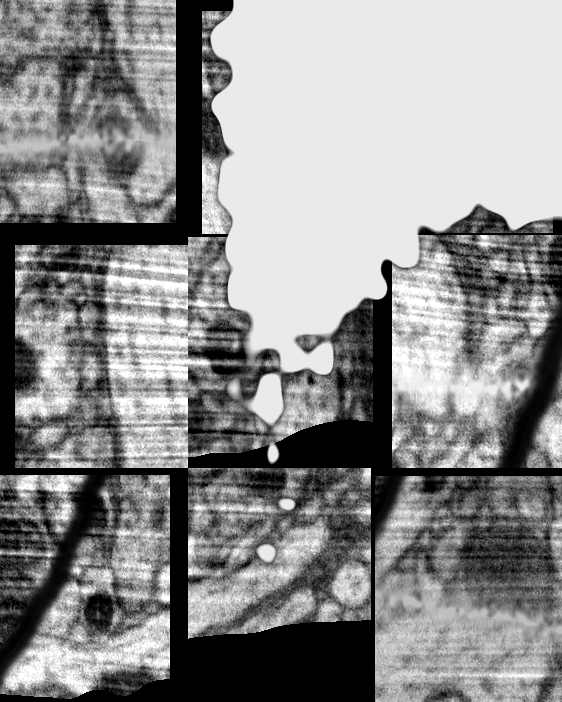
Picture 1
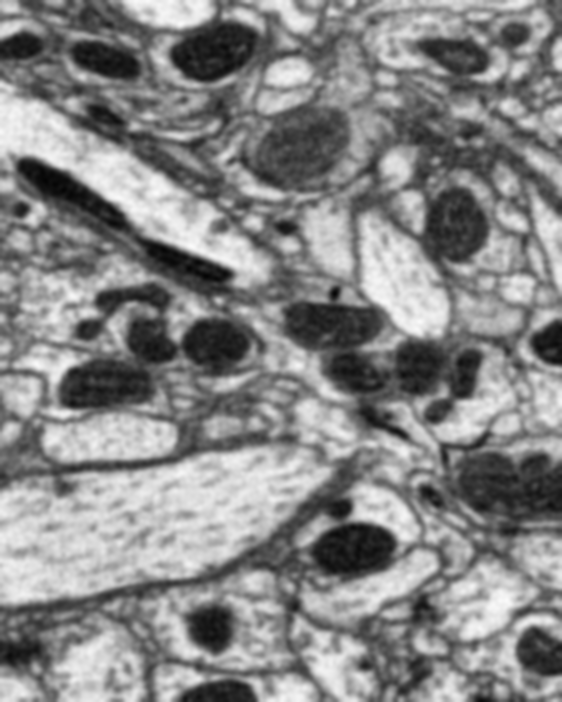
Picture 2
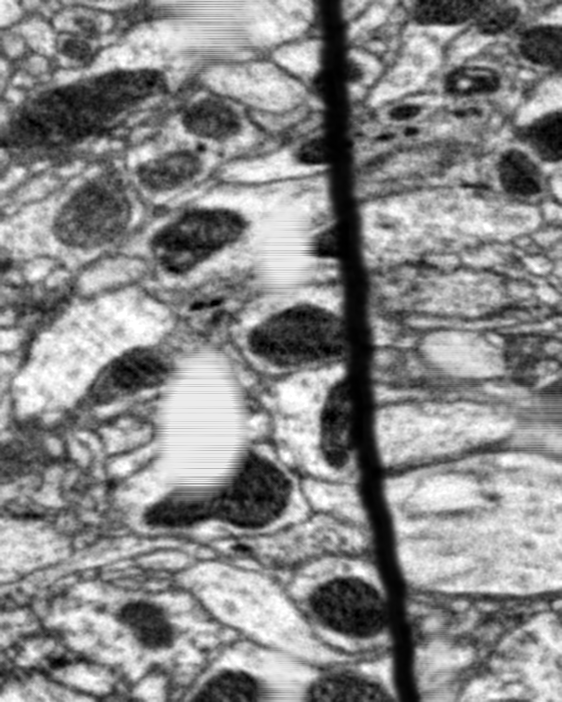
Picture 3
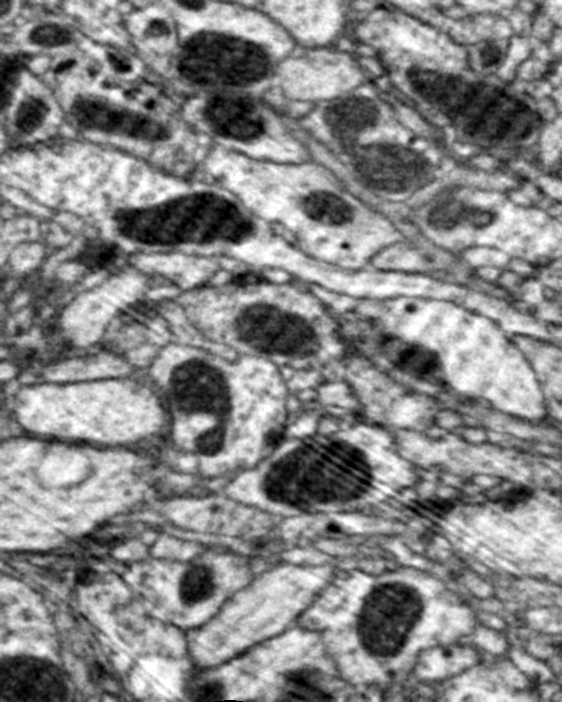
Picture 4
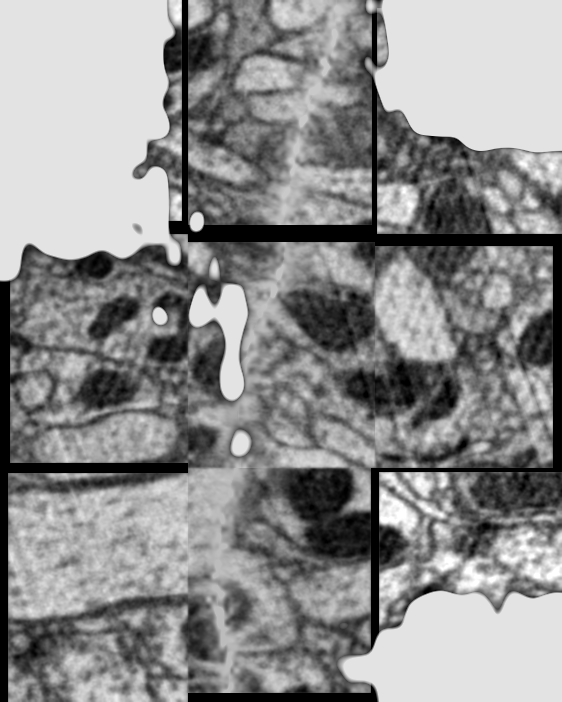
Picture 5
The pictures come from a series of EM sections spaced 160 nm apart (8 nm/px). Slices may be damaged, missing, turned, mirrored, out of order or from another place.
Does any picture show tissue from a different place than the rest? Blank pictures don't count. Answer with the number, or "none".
none

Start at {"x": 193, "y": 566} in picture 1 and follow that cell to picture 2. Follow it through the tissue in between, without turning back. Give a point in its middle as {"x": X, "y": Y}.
{"x": 518, "y": 289}

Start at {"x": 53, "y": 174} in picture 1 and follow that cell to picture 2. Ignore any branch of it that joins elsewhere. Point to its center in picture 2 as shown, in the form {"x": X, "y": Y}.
{"x": 428, "y": 644}

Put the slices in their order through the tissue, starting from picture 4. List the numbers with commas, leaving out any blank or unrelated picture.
4, 3, 5, 2, 1

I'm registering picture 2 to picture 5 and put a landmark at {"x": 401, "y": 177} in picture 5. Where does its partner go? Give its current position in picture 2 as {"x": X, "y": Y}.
{"x": 398, "y": 181}

